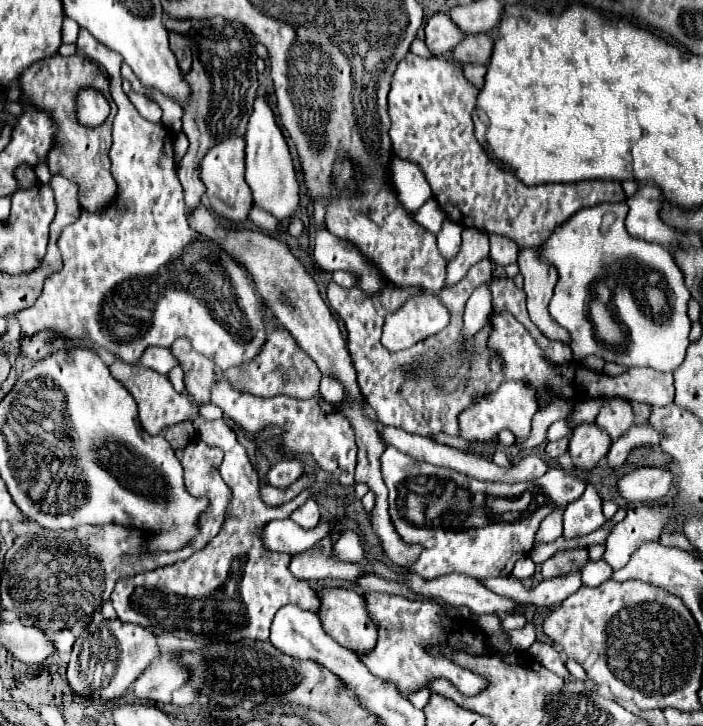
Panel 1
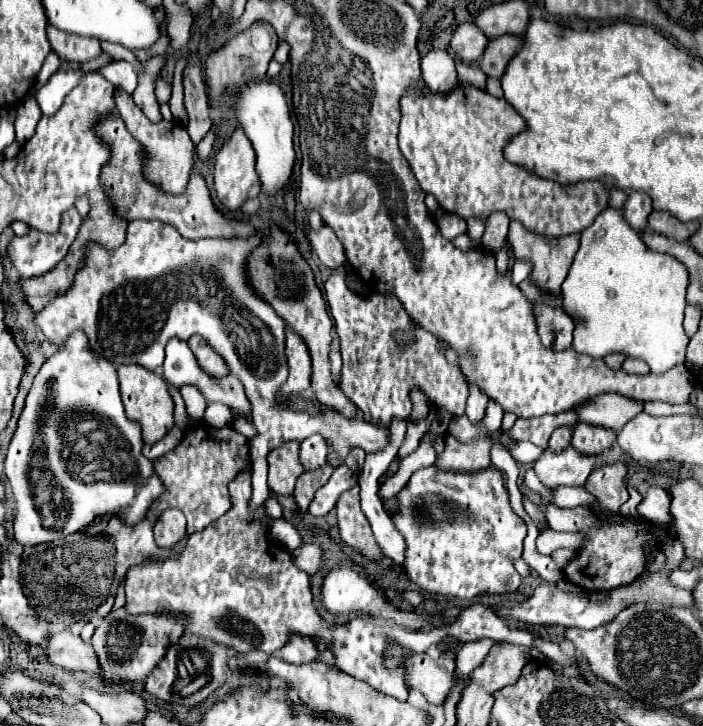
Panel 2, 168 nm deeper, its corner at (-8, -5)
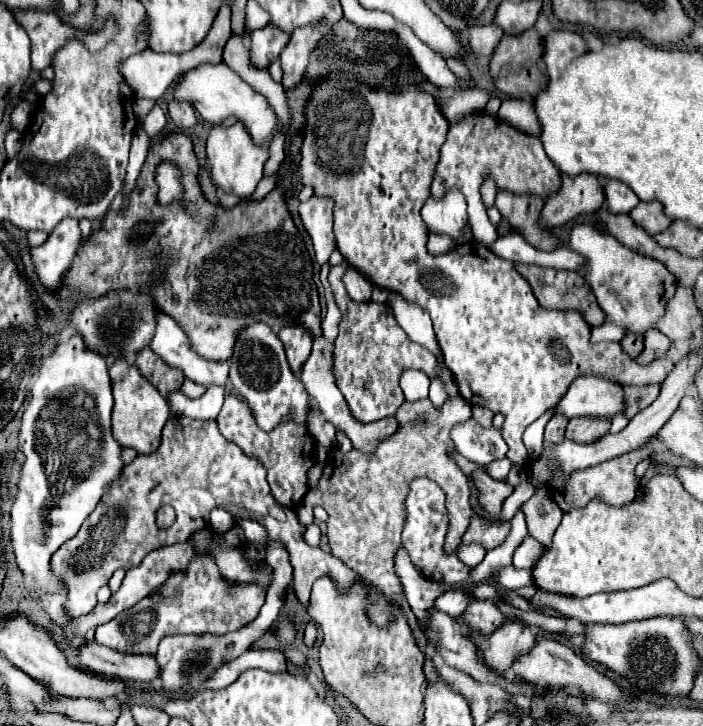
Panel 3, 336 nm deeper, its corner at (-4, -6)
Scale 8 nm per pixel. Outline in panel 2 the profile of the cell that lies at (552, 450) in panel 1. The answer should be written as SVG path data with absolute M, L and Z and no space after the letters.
M560 426L552 432L550 436L550 450L564 450L566 446L570 446L570 438L572 438L572 428L570 426Z

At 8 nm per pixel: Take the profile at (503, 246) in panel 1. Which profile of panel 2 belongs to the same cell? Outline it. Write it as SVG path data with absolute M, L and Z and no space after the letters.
M504 212L490 214L490 218L486 222L486 232L482 236L482 246L492 252L498 252L500 246L506 242L508 222L510 222L510 218Z

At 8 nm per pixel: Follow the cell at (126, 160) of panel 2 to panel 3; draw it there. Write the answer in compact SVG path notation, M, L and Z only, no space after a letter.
M162 161L156 167L156 183L158 183L158 201L160 205L182 203L184 201L184 183L182 171L176 163Z

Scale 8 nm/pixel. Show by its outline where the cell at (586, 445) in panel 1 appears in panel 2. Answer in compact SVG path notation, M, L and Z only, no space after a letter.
M576 424L570 442L578 452L602 454L602 452L610 450L614 440L616 440L614 430L608 430L602 426L592 426L592 424Z

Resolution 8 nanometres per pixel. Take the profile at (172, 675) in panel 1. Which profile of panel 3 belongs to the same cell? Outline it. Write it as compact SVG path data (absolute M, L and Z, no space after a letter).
M270 541L266 545L266 561L274 569L274 581L272 581L270 589L266 591L266 603L262 605L258 617L252 623L248 623L246 627L240 627L238 631L226 633L226 635L212 635L212 633L206 633L206 635L172 635L172 637L162 639L162 643L158 645L156 659L158 659L158 665L162 667L162 675L158 675L158 679L162 681L162 691L164 693L174 697L174 695L182 695L182 691L194 689L196 683L192 679L208 681L220 665L224 665L230 659L236 659L238 655L242 655L246 649L250 649L258 639L262 639L266 635L266 631L278 619L280 607L282 607L282 601L284 601L282 599L284 591L292 585L290 555L288 555L286 547L282 547L282 543Z

